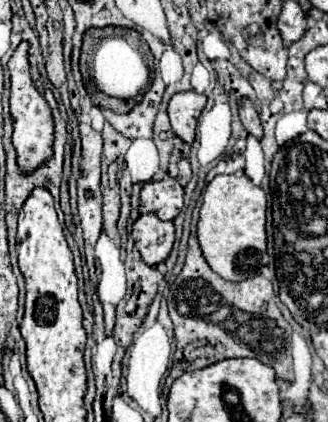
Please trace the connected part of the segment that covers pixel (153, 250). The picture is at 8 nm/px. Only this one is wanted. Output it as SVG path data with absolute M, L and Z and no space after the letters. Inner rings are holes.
M143 214L133 224L131 232L141 258L149 266L157 266L163 262L175 242L175 228L173 222L163 222L153 214Z

